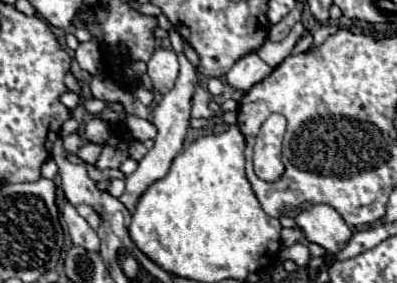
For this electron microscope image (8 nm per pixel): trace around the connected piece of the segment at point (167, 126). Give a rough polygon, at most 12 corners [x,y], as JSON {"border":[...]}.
{"border":[[179,52],[179,78],[153,108],[153,148],[125,178],[129,212],[181,152],[197,68]]}

